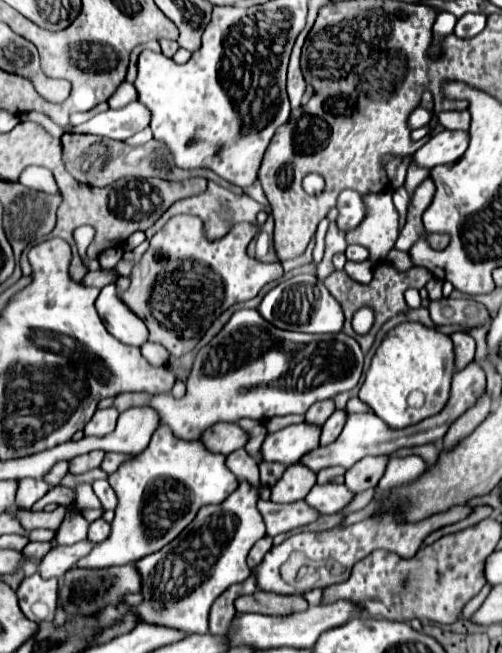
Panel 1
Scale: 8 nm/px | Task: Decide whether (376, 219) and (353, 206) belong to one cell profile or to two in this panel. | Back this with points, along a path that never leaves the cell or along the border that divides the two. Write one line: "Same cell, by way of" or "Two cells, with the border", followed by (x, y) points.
Two cells, with the border (346, 233), (361, 226), (362, 221), (366, 219), (367, 205), (364, 199), (365, 196)

